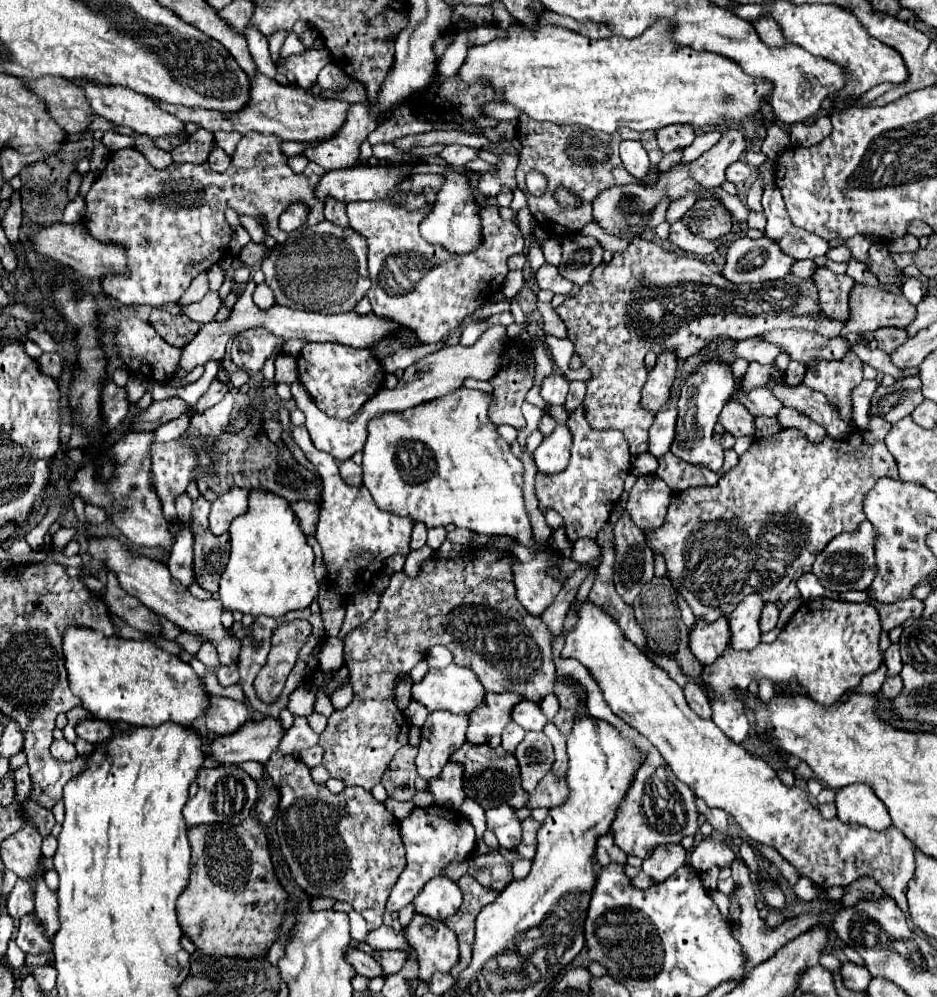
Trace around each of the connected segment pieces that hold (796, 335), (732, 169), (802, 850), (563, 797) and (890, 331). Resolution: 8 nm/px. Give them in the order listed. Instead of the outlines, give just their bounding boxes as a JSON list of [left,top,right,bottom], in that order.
[[763,329,853,363],[727,161,751,183],[561,603,915,913],[527,769,567,809],[879,327,909,355]]

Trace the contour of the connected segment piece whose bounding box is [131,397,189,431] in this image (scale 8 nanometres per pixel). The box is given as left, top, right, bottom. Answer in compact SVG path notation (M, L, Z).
M167 397L163 401L155 401L147 411L137 415L131 423L131 429L135 431L147 431L157 429L159 425L183 415L187 411L187 403L181 397Z

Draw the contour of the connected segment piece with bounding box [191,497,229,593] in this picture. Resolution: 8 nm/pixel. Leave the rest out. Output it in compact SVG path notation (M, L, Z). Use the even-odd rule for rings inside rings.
M199 497L193 503L191 525L195 535L195 579L207 591L219 591L219 577L229 561L229 547L221 547L217 537L209 531L209 503Z

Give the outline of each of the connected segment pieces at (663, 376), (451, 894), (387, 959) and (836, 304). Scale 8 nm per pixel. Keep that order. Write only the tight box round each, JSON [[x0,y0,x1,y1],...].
[[641,349,679,411],[413,877,463,921],[373,951,407,975],[813,267,855,319]]

